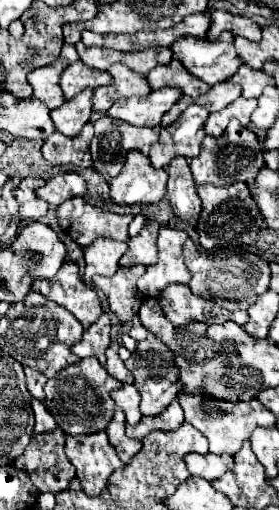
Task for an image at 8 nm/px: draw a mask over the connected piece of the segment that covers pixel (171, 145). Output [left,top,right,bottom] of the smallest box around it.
[149,106,209,168]

